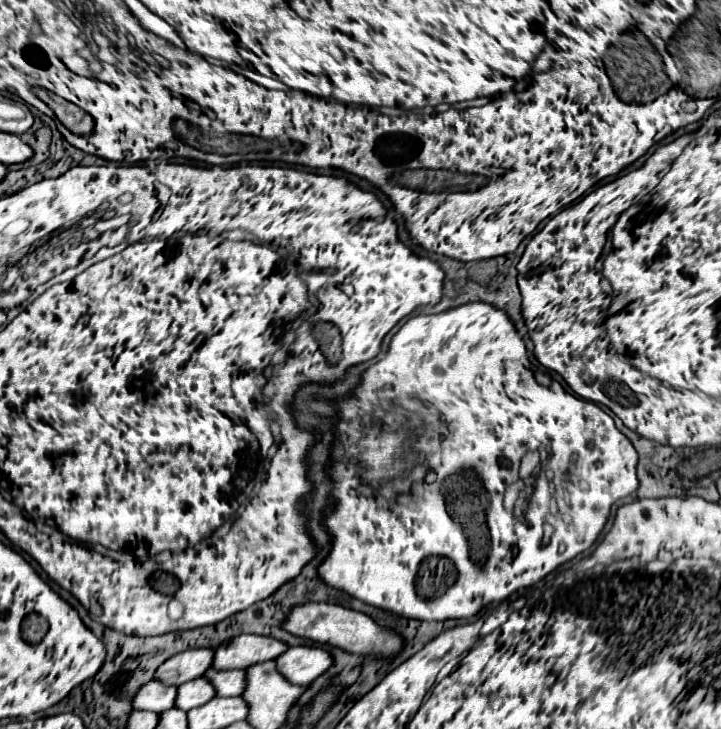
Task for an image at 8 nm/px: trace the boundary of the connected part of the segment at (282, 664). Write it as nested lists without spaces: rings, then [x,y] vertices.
[[[294,646],[288,648],[278,660],[276,666],[286,680],[298,686],[310,686],[318,676],[322,676],[332,666],[332,656],[322,648],[312,646]]]

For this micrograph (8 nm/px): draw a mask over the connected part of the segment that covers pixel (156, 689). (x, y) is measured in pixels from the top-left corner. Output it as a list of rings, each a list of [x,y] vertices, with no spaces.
[[[152,680],[150,684],[144,684],[136,698],[134,698],[134,708],[136,710],[150,710],[150,712],[164,712],[168,708],[174,708],[178,696],[178,688],[164,686],[158,680]]]

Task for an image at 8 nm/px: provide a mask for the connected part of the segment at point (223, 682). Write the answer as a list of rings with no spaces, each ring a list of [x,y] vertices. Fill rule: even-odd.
[[[210,668],[206,672],[206,678],[214,684],[216,688],[216,696],[242,696],[244,688],[246,688],[246,670],[224,670],[218,672],[214,668]]]

